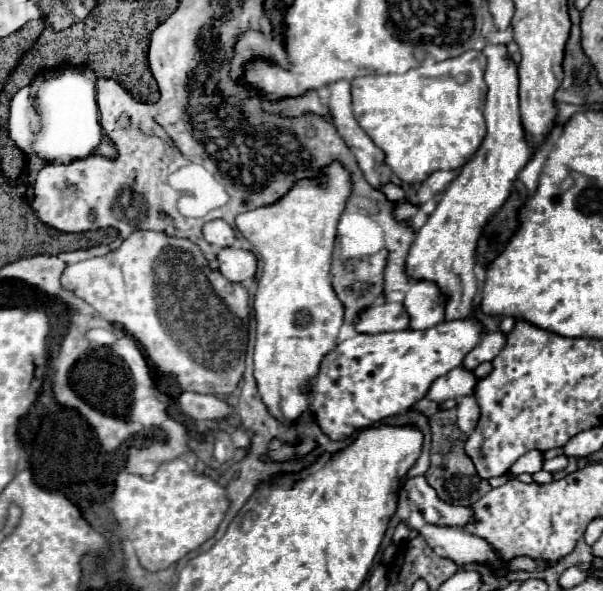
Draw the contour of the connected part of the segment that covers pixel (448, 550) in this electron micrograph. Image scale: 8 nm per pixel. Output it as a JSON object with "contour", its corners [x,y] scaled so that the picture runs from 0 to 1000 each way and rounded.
{"contour":[[[701,888],[692,895],[692,905],[708,915],[708,922],[731,942],[751,946],[758,956],[821,949],[811,922],[755,892],[728,892],[728,888]]]}

